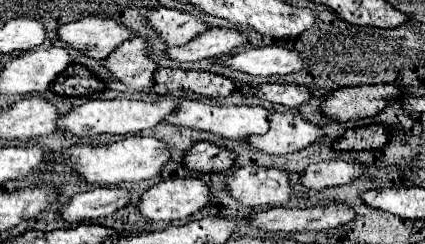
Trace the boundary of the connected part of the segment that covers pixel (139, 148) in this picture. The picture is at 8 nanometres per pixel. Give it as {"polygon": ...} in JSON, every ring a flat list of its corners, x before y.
{"polygon":[[127,137,123,141,111,143,107,147,71,147,63,153,63,159,71,163,87,183,117,185,121,181,145,181,161,173,165,163,171,161,173,149,155,137]]}

